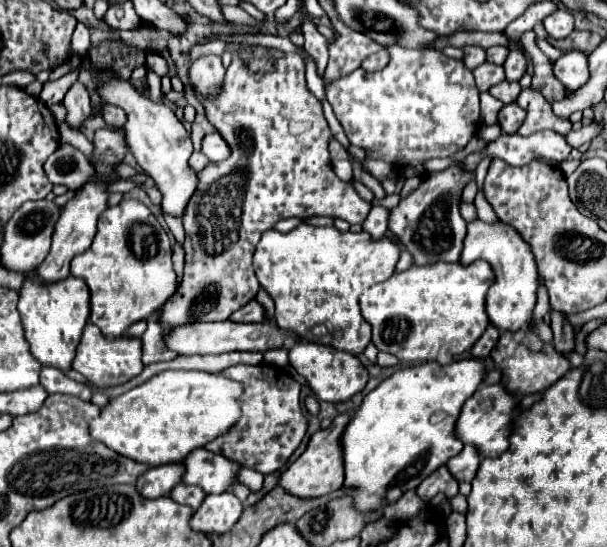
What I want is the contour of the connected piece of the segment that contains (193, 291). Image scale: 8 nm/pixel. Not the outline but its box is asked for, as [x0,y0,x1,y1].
[160,53,370,333]

